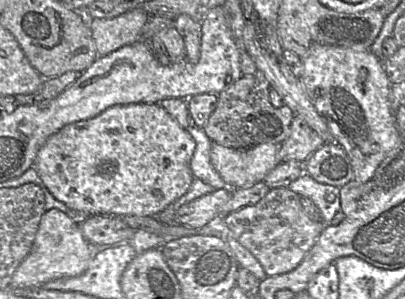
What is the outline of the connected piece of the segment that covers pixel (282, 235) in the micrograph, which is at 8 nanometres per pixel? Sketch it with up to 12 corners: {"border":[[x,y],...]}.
{"border":[[288,187],[218,224],[267,276],[301,263],[326,226]]}

